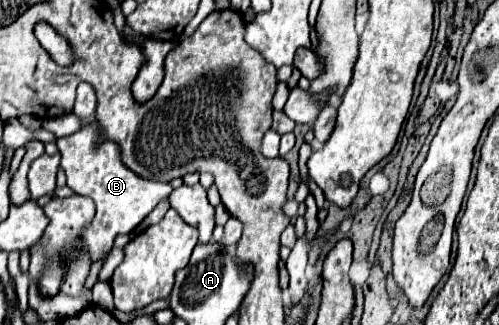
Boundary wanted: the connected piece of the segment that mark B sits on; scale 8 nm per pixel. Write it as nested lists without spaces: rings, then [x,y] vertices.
[[[92,120],[76,134],[58,138],[56,146],[62,154],[60,166],[66,172],[68,186],[80,196],[90,196],[96,204],[92,226],[88,226],[88,232],[84,232],[84,242],[88,242],[88,252],[92,254],[92,260],[98,260],[106,252],[110,252],[116,234],[132,232],[144,220],[144,216],[148,216],[152,208],[160,200],[168,198],[172,192],[170,182],[146,180],[132,172],[122,162],[120,146],[102,136],[102,126],[98,120]]]

